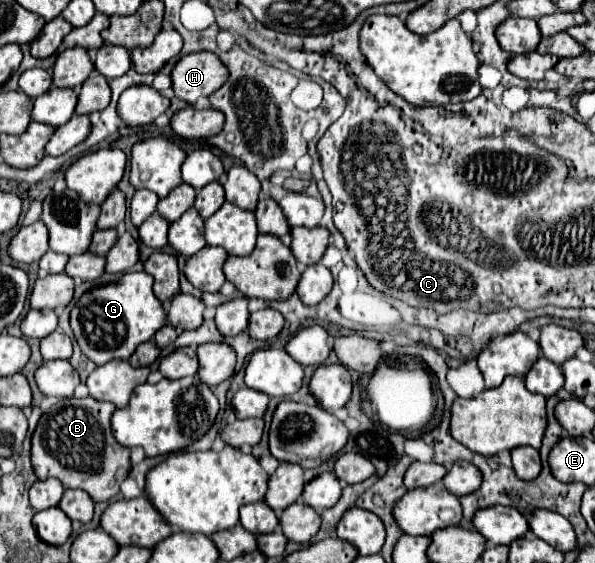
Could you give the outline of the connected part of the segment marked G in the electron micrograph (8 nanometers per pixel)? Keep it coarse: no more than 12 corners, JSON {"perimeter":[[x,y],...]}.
{"perimeter":[[148,272],[86,292],[70,312],[98,366],[166,324]]}

